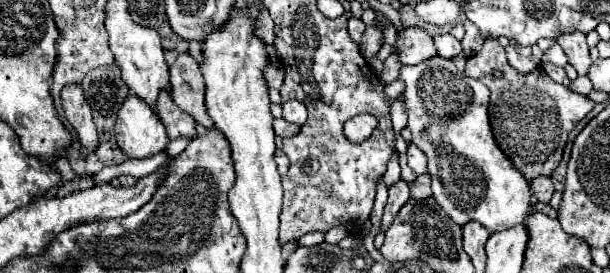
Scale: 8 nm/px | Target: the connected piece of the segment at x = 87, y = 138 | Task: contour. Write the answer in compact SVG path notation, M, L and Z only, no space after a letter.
M65 85L61 89L61 103L65 109L67 121L73 125L81 145L85 151L93 151L97 147L97 131L91 121L91 109L83 97L81 85Z

